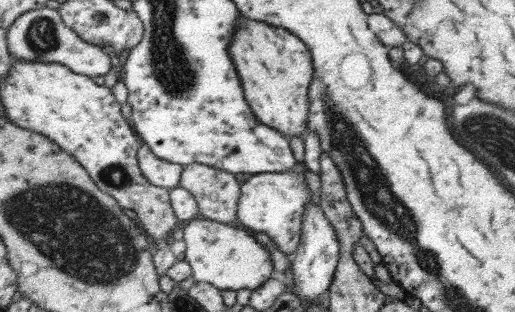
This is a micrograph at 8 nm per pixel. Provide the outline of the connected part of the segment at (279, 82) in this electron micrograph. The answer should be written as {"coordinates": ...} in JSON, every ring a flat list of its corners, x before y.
{"coordinates":[[242,16,236,31,234,31,230,52,241,76,246,100,250,103,259,121,275,128,285,137,292,138,299,134,306,136,307,122,309,122,311,113,309,88,313,84,316,67,309,46,286,29,272,27,264,22]]}

